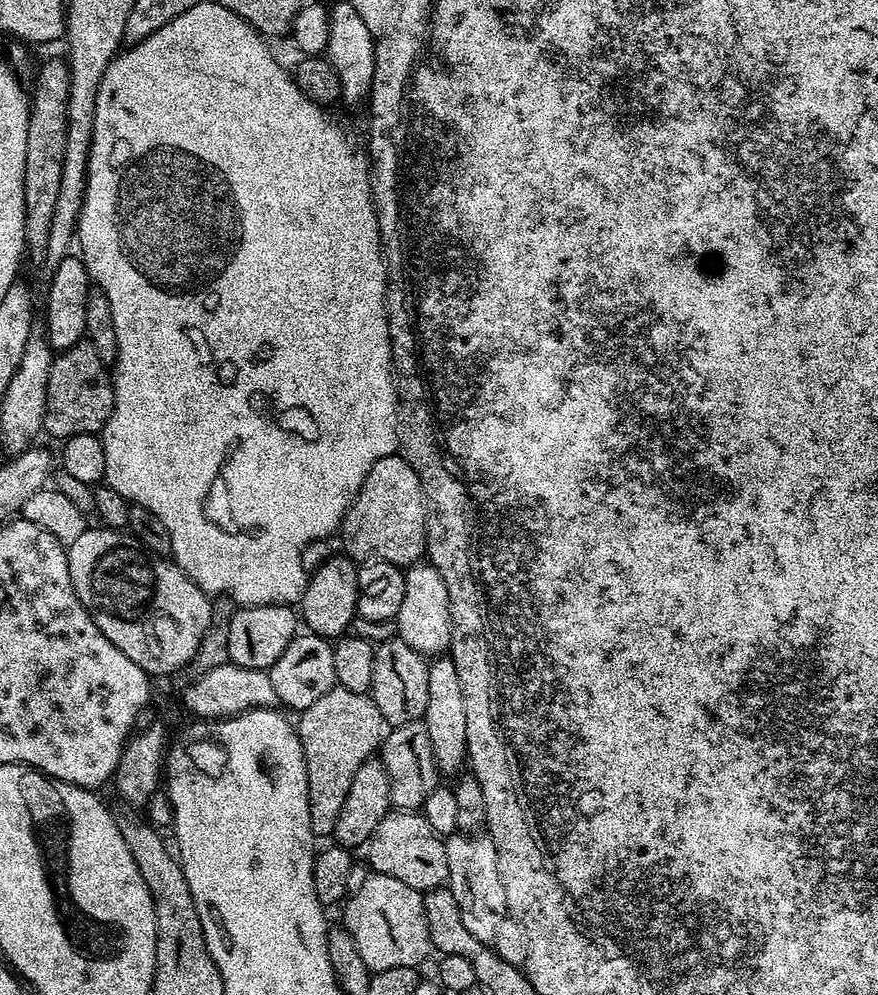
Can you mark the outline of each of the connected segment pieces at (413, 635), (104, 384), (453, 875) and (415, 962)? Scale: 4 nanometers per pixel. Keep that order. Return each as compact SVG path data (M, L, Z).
M431 562L413 564L404 573L406 594L402 594L402 610L396 615L396 631L406 646L425 658L435 658L449 651L452 643L452 619L450 598L446 594L446 582Z
M85 338L74 346L63 349L53 359L48 379L48 397L44 415L44 432L47 435L67 438L74 434L103 433L114 406L113 377L109 365L98 358L98 350Z
M453 834L444 840L448 879L446 886L462 910L462 926L478 938L478 942L495 945L498 926L509 919L506 890L498 870L498 854L491 836L487 834Z
M381 872L368 874L358 884L343 905L342 920L370 972L391 970L394 966L420 966L432 948L426 926L423 895L406 886L406 882L398 882L398 878L390 878Z

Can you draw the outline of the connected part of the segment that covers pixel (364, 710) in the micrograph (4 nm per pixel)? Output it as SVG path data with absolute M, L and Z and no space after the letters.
M339 686L322 694L314 706L303 709L299 716L298 731L306 762L312 835L331 837L336 831L338 814L342 814L342 802L346 802L346 794L350 794L350 782L354 782L354 774L358 774L358 766L381 751L390 725L386 718L382 718L382 710L378 710L371 695L354 693Z

